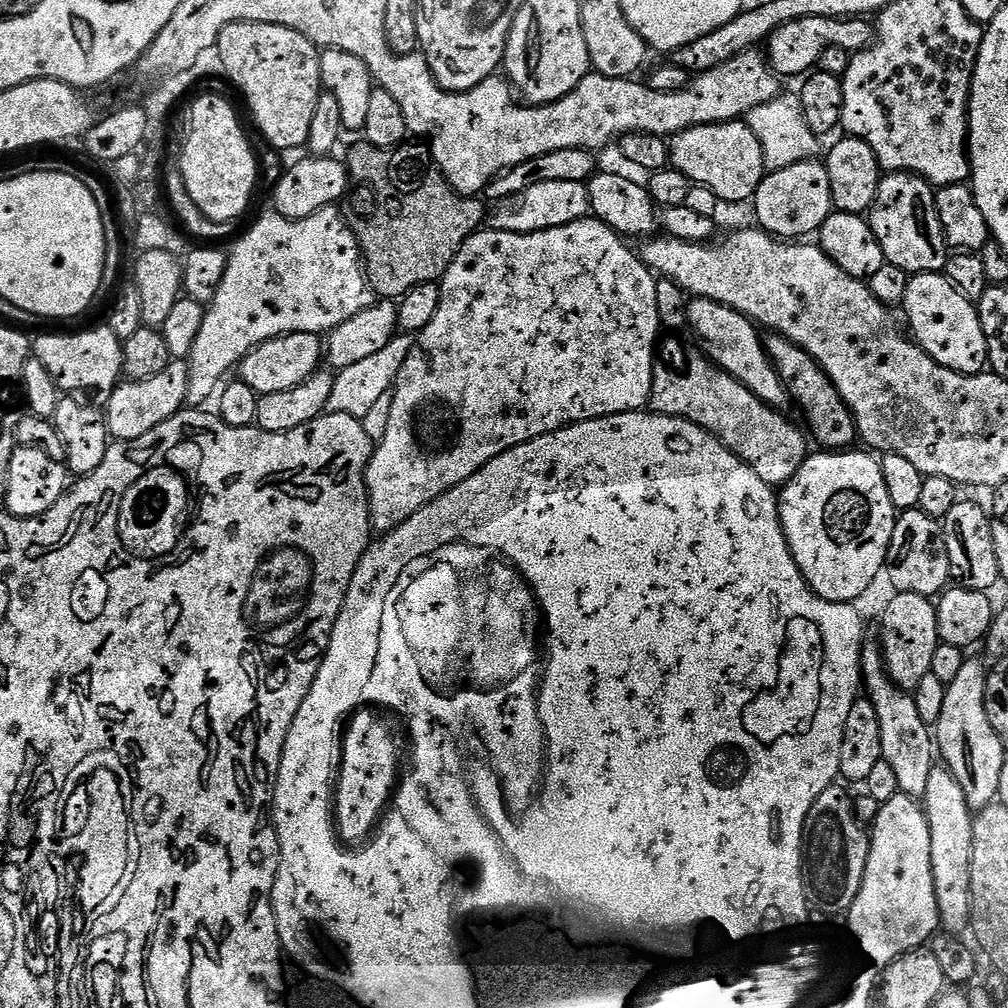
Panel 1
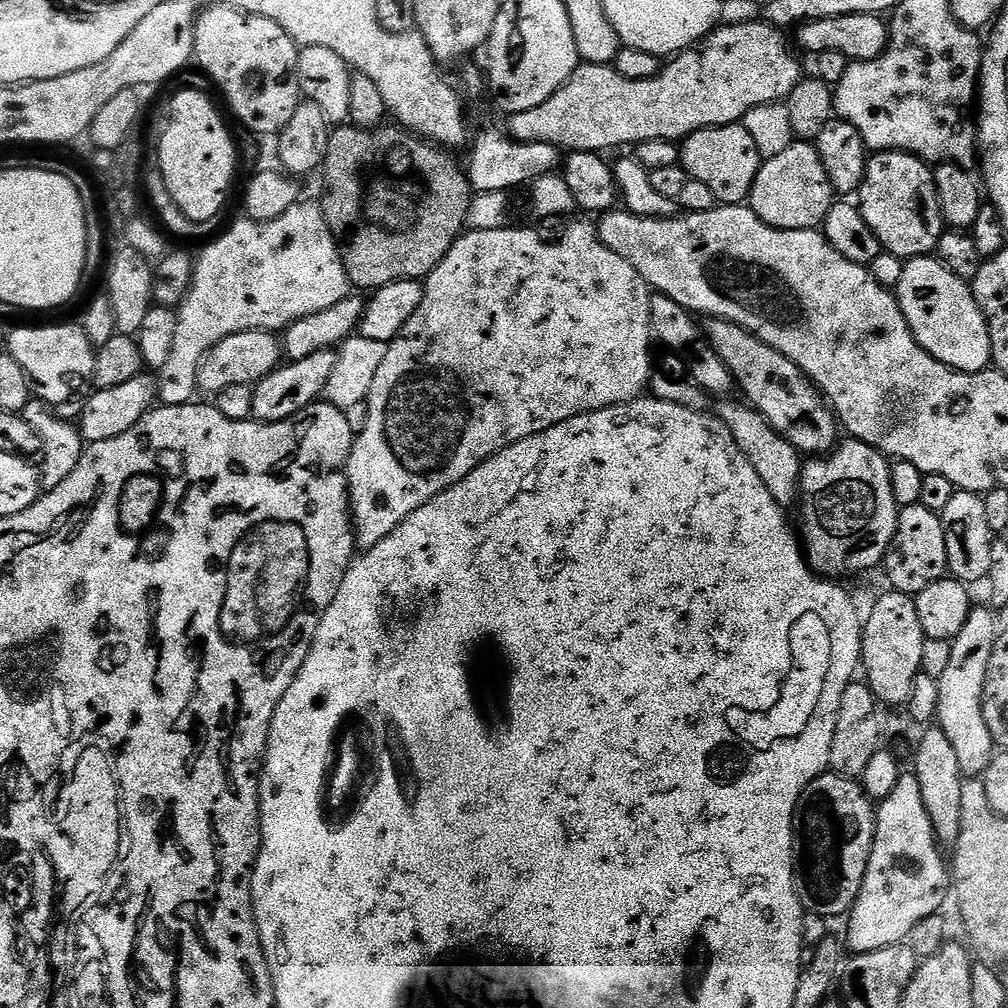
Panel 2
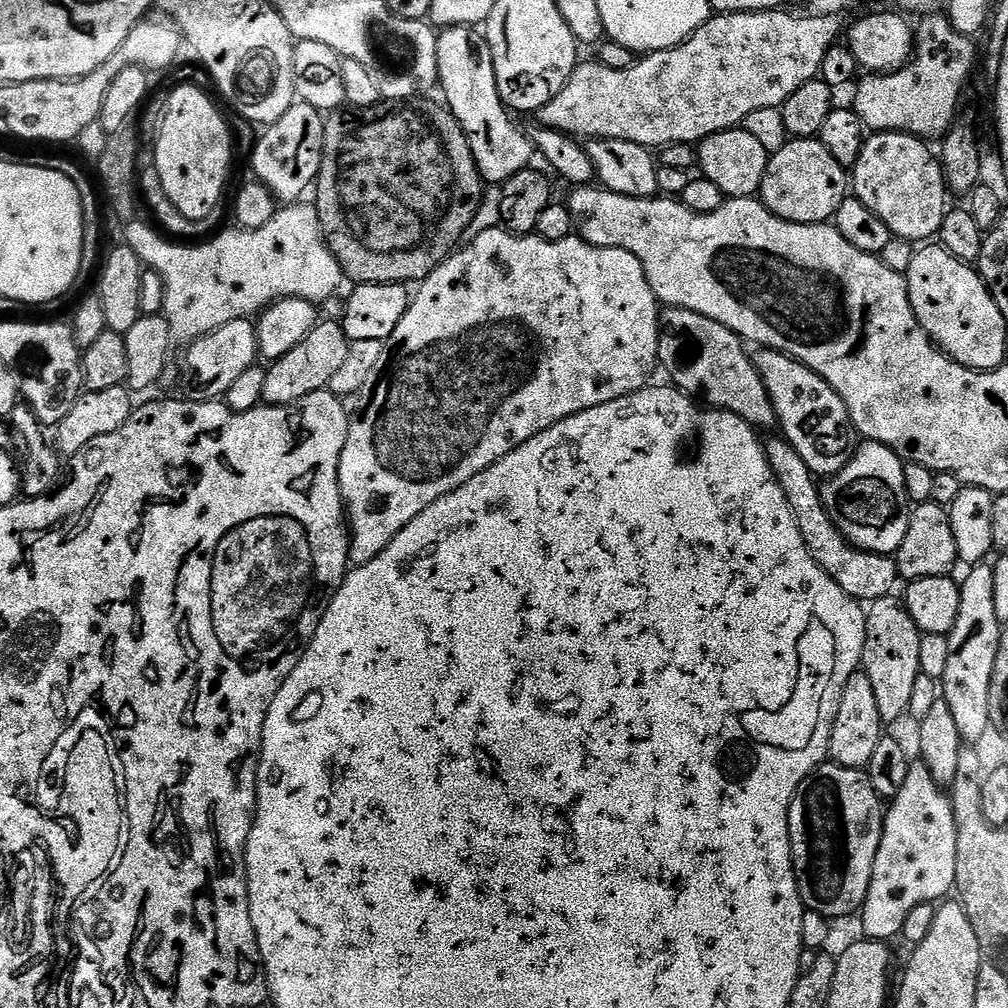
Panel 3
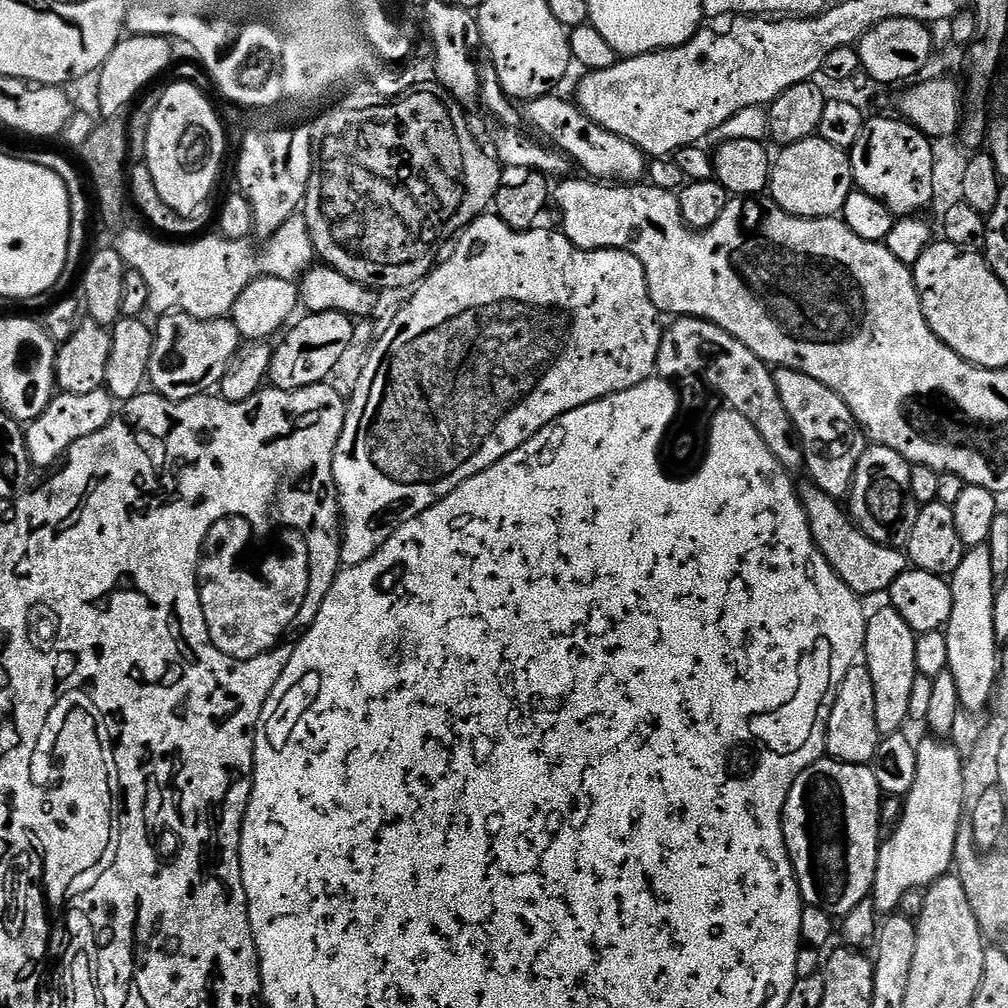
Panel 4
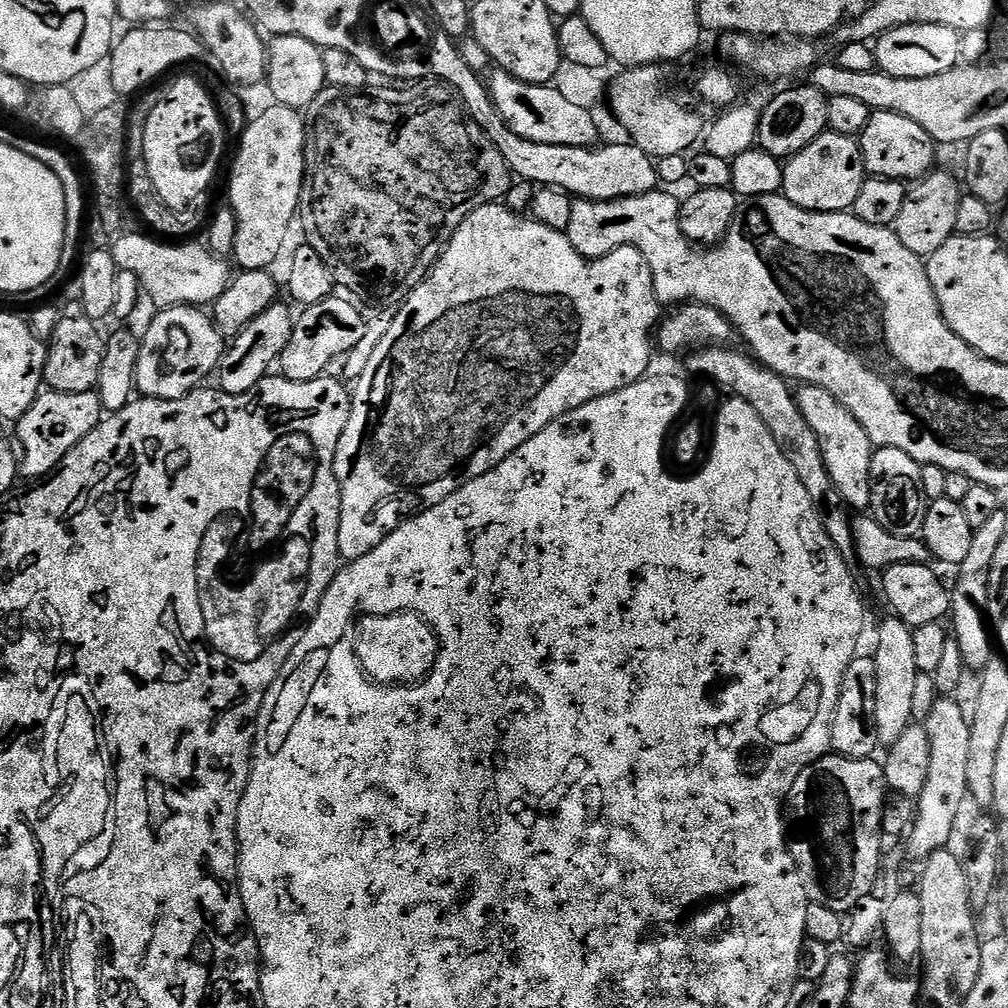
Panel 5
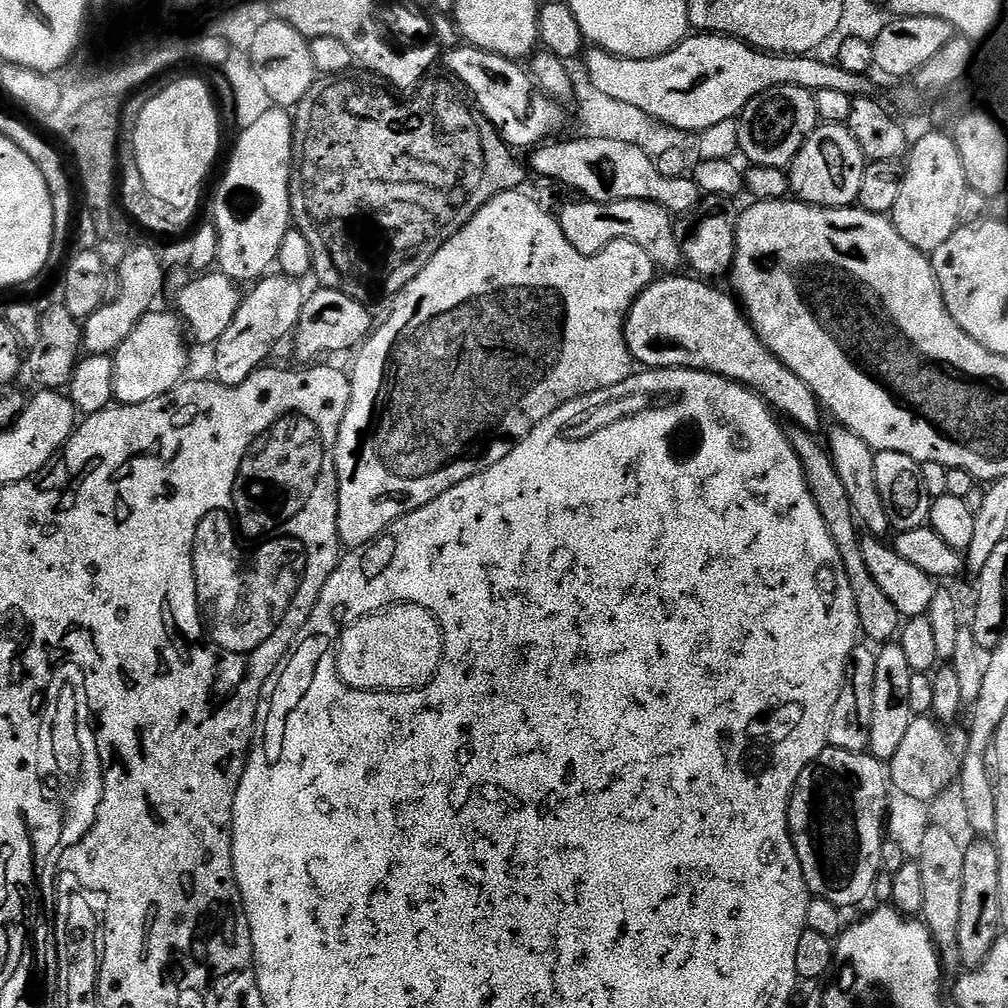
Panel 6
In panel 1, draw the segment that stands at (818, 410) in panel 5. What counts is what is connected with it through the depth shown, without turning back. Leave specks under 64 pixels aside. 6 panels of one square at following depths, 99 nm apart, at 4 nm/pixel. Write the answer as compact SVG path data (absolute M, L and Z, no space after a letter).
M697 296L687 301L686 328L696 335L696 340L700 343L697 344L699 351L726 374L738 378L738 382L742 382L742 386L746 386L750 394L762 398L762 402L766 402L771 408L784 410L789 407L788 392L778 378L772 359L768 357L757 325L748 317L730 306Z

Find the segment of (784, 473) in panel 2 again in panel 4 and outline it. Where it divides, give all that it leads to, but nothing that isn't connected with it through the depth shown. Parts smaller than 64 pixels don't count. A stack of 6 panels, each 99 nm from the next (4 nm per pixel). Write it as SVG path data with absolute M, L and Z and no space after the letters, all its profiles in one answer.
M815 482L800 484L798 491L804 513L810 526L810 534L818 546L818 550L830 562L830 566L854 590L857 596L867 598L887 593L888 589L903 572L908 571L908 554L904 548L894 548L891 544L879 544L870 538L852 521L845 505L839 499L826 494Z

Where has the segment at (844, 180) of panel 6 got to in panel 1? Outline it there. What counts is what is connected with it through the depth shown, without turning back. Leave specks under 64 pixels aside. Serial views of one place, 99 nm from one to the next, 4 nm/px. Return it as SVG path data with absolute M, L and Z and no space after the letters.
M816 158L769 171L764 181L756 187L756 194L752 197L751 204L756 211L756 224L769 236L777 237L784 242L796 242L801 238L811 237L808 235L811 232L812 235L819 233L822 222L826 222L826 218L834 211L830 194L830 176L826 174L823 163Z

